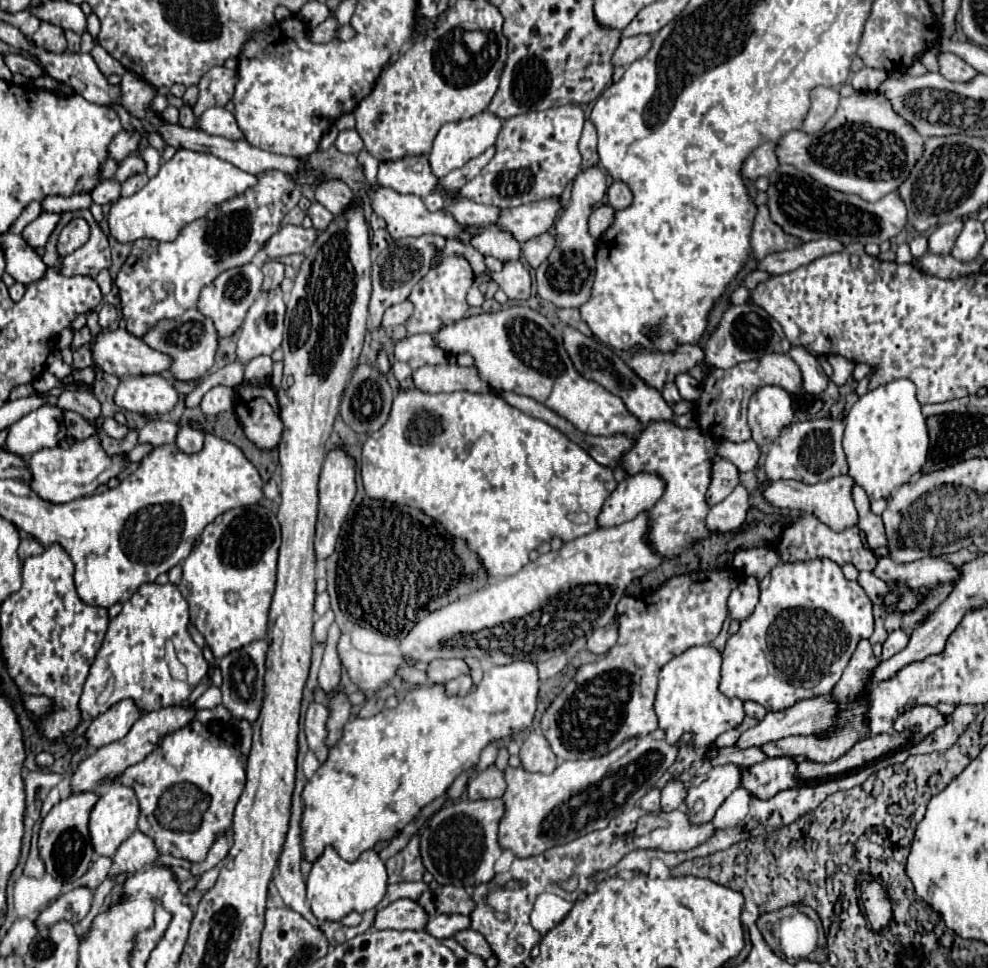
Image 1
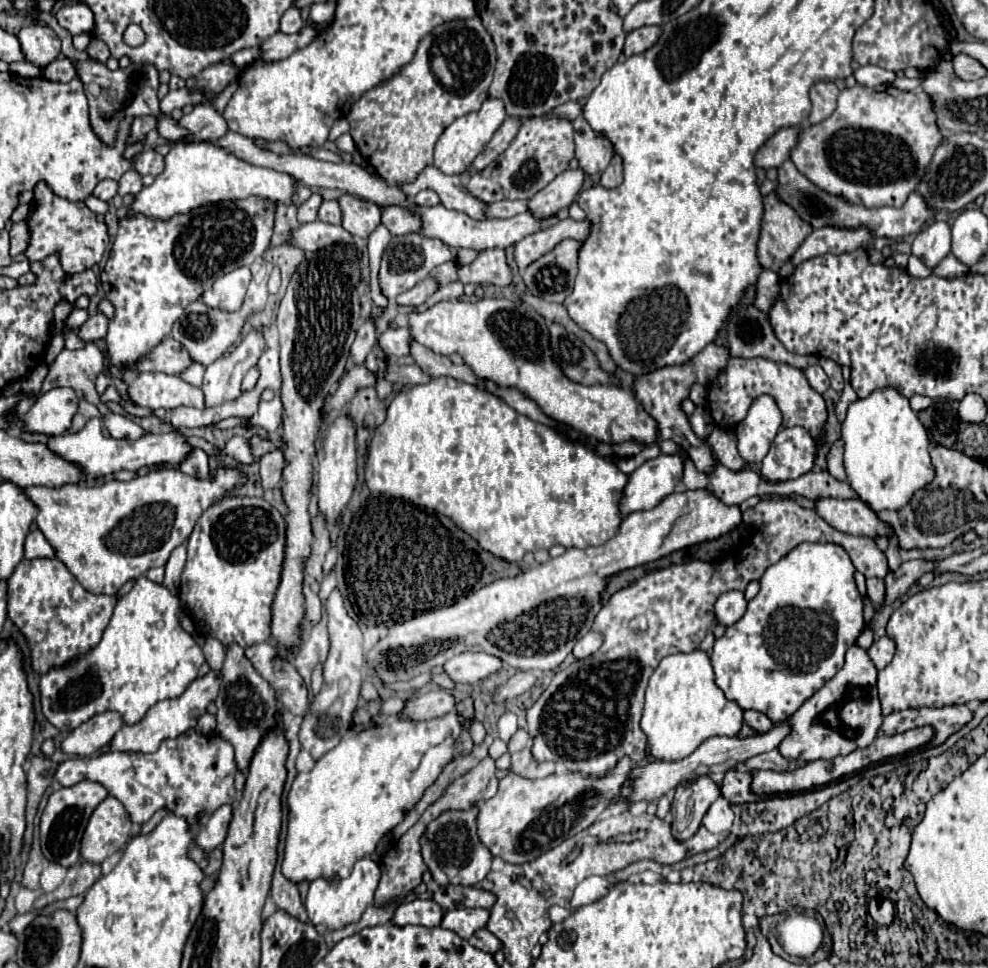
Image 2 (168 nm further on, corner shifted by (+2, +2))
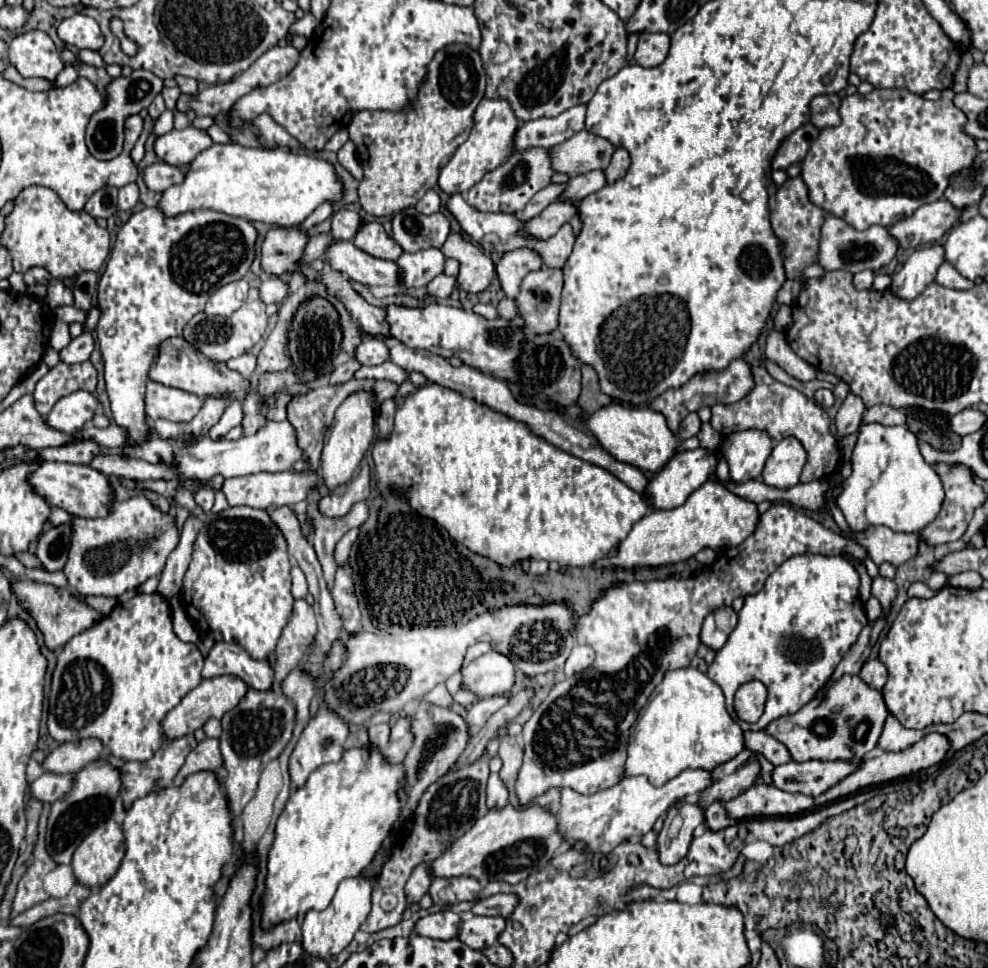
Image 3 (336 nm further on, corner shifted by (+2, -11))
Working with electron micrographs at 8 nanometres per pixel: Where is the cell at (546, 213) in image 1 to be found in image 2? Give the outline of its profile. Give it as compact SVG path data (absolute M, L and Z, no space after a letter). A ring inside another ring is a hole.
M581 167L559 173L545 189L541 189L535 197L529 199L529 211L537 217L549 217L559 209L569 207L571 201L581 191L583 181L585 181L585 171Z

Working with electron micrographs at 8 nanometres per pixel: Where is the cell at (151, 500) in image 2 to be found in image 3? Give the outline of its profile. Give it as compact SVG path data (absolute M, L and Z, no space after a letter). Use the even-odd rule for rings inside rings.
M133 496L123 502L111 502L109 514L105 518L81 518L71 516L61 508L53 508L49 524L67 524L73 530L69 560L63 572L67 576L69 588L79 592L81 596L117 598L123 592L141 586L145 580L163 572L167 556L179 544L175 516L161 512L145 496Z

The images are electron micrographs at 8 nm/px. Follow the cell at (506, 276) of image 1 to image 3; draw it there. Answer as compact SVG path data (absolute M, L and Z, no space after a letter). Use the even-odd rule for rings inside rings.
M451 232L445 244L441 246L441 252L447 258L455 258L461 262L461 272L457 276L457 286L461 290L469 294L479 294L491 286L495 278L495 264L489 256L483 254L479 246Z

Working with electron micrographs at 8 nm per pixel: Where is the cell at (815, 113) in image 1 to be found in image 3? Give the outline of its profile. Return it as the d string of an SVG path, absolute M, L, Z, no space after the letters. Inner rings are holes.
M817 96L811 102L811 124L815 128L827 128L827 126L839 126L839 96Z

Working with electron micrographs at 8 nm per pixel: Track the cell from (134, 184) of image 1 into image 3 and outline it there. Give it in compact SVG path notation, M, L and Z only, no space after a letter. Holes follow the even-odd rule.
M127 184L119 188L119 210L131 210L139 200L139 188L137 184Z

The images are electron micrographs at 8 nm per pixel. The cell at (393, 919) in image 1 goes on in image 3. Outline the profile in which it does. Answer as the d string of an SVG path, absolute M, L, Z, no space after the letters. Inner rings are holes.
M441 910L441 912L429 914L415 922L413 932L427 938L451 940L459 932L459 916L453 910Z

